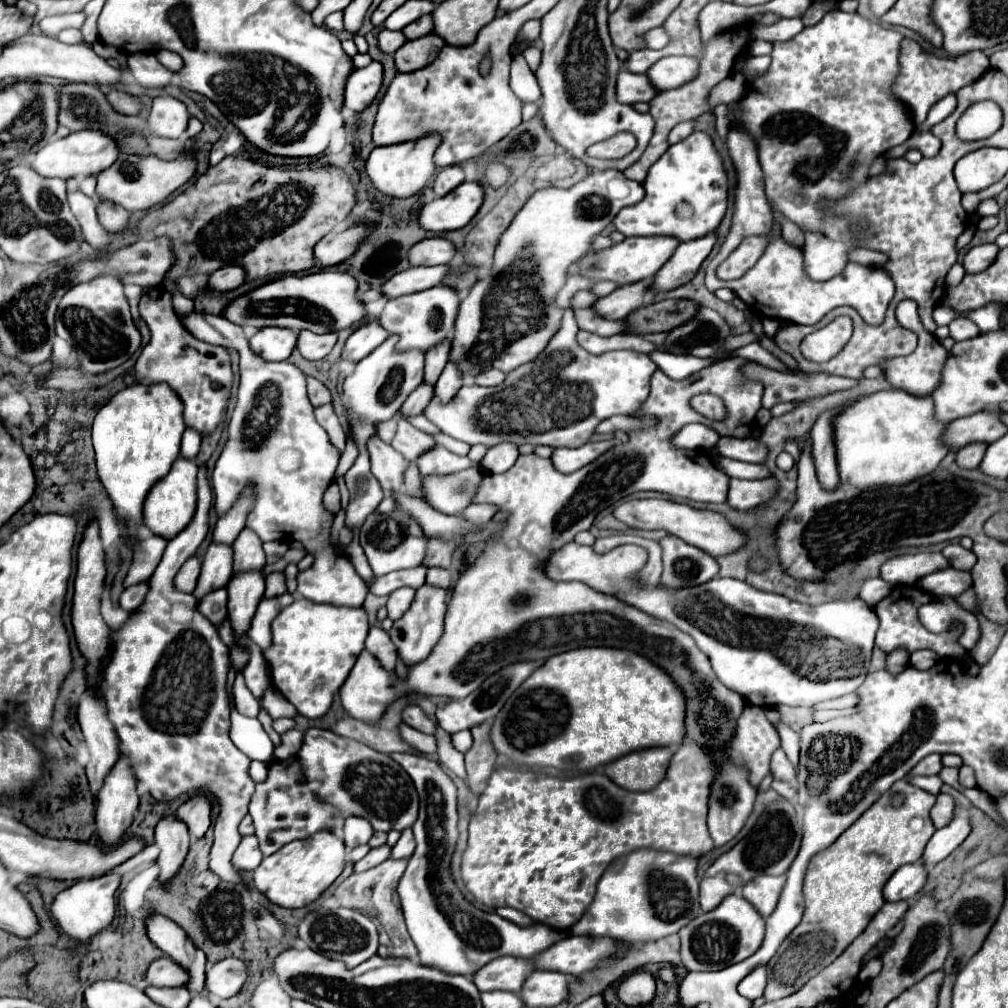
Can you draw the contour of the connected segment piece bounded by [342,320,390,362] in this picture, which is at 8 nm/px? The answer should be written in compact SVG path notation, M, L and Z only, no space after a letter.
M378 320L366 322L358 330L354 330L352 336L346 340L342 358L350 360L350 362L360 362L374 348L378 348L388 336L390 334L386 334L386 330L382 330L382 326L378 326Z

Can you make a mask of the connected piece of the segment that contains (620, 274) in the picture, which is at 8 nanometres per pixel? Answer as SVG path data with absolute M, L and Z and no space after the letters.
M626 238L620 244L614 244L612 248L606 248L602 252L590 252L586 254L576 266L574 272L592 278L596 282L600 280L614 280L620 286L622 284L630 284L630 282L638 282L638 280L652 280L658 270L670 260L670 256L674 254L674 250L678 248L678 238Z

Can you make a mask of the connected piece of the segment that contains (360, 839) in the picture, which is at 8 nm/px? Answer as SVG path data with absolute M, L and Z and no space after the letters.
M346 818L344 822L344 844L346 844L346 850L350 852L352 848L360 846L360 844L368 844L368 840L372 838L372 826L370 822L366 822L364 818Z

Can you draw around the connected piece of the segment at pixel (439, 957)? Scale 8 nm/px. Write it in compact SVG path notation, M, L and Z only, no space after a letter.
M393 753L390 756L410 774L420 796L420 816L412 826L416 852L410 858L398 886L406 926L418 948L418 962L424 966L434 966L448 974L472 976L478 968L494 958L532 958L556 944L558 940L566 938L568 932L554 930L540 922L530 926L518 926L510 920L504 920L496 912L484 912L476 908L464 898L450 872L450 860L458 842L454 782L442 772L436 762L428 764L426 758L418 758L412 754Z

